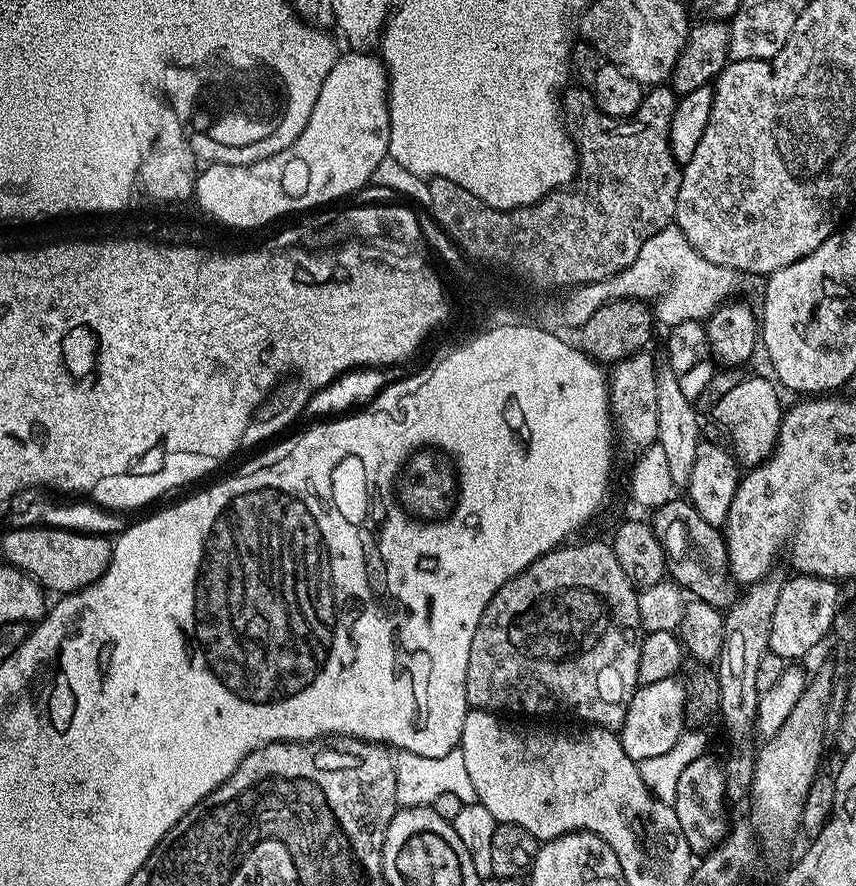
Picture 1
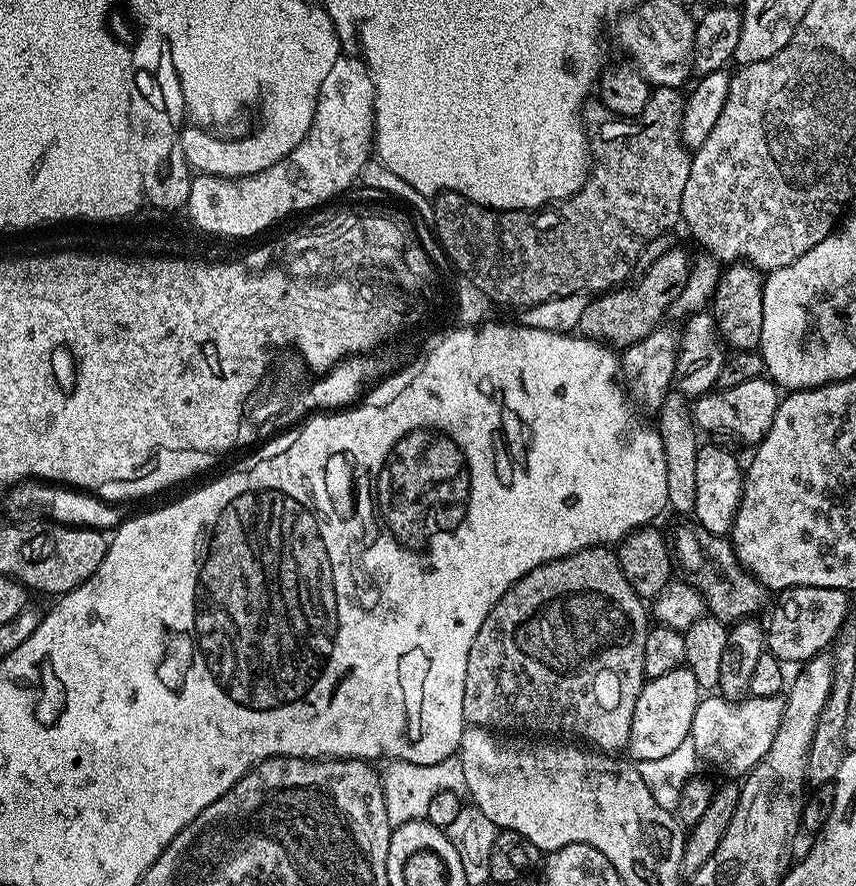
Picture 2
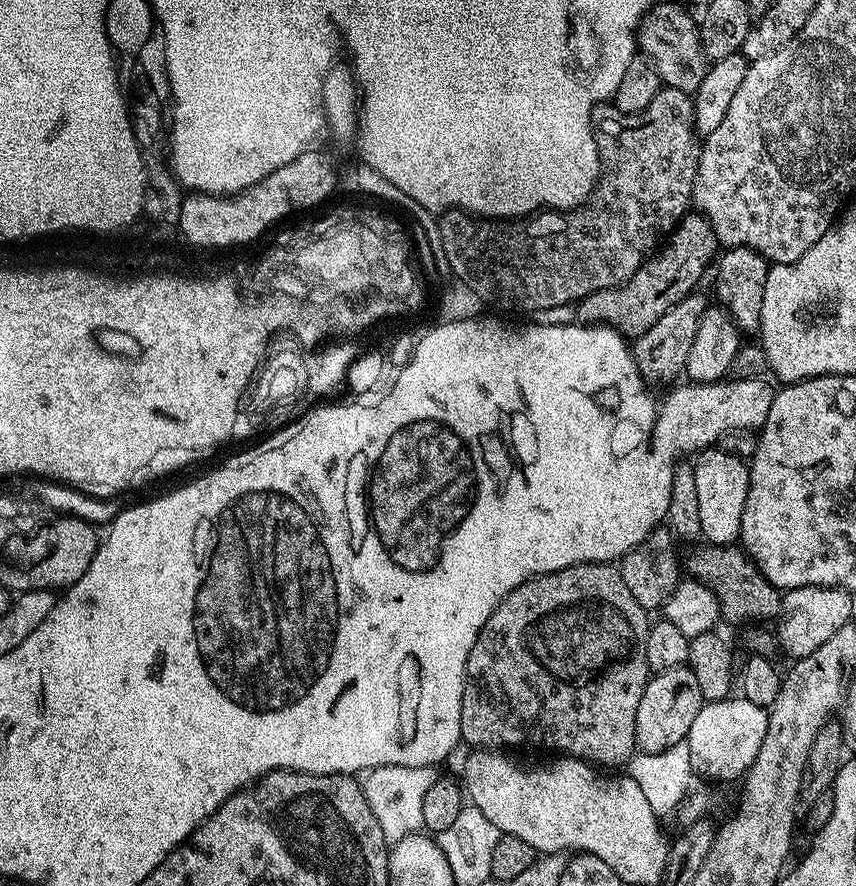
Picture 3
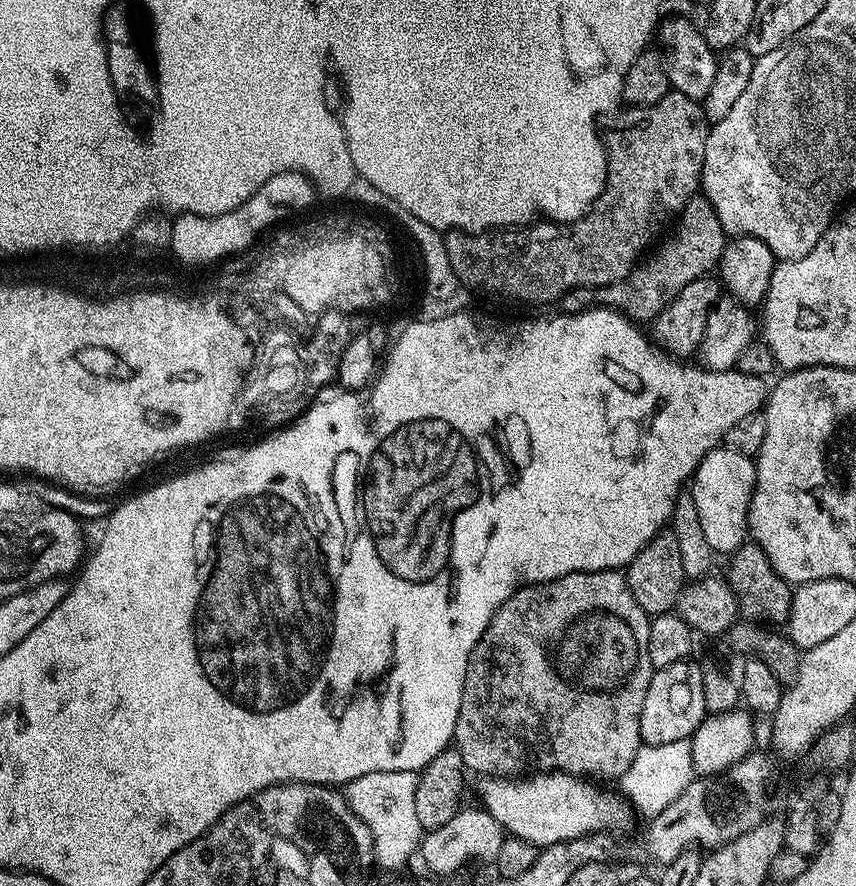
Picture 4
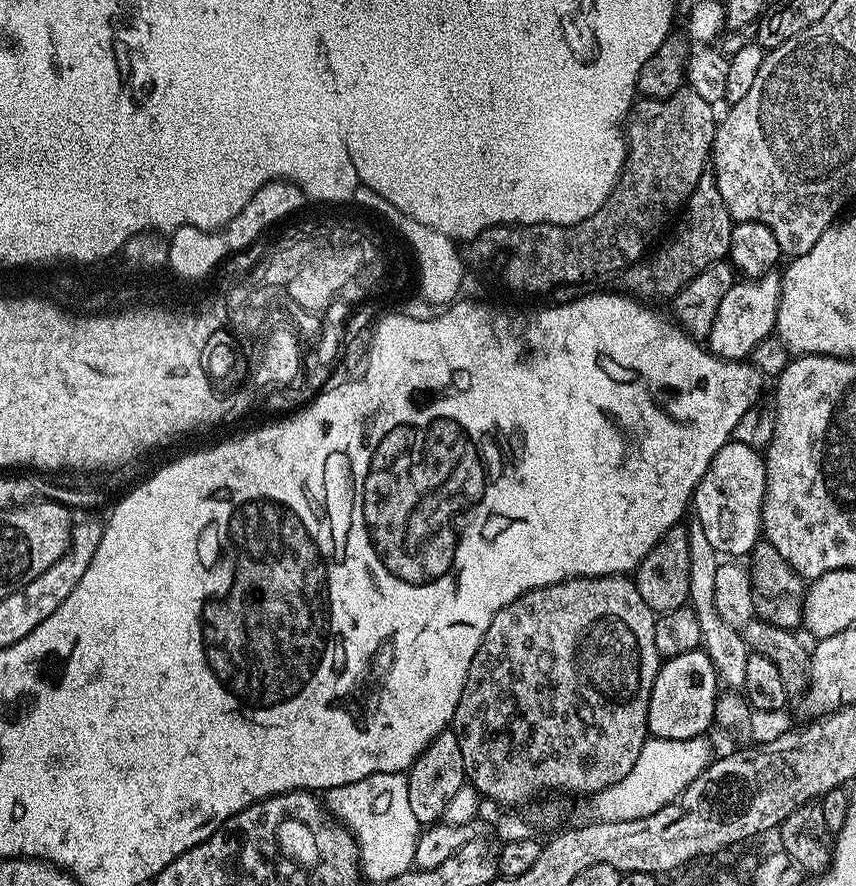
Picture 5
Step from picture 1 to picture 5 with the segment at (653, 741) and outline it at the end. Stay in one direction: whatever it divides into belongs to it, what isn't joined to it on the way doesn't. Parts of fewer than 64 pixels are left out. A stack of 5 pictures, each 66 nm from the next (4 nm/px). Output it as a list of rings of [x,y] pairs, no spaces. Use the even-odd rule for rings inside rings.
[[[702,650],[678,654],[663,661],[656,669],[656,681],[650,694],[648,730],[657,740],[689,740],[705,735],[713,727],[713,715],[718,697],[714,669]]]

